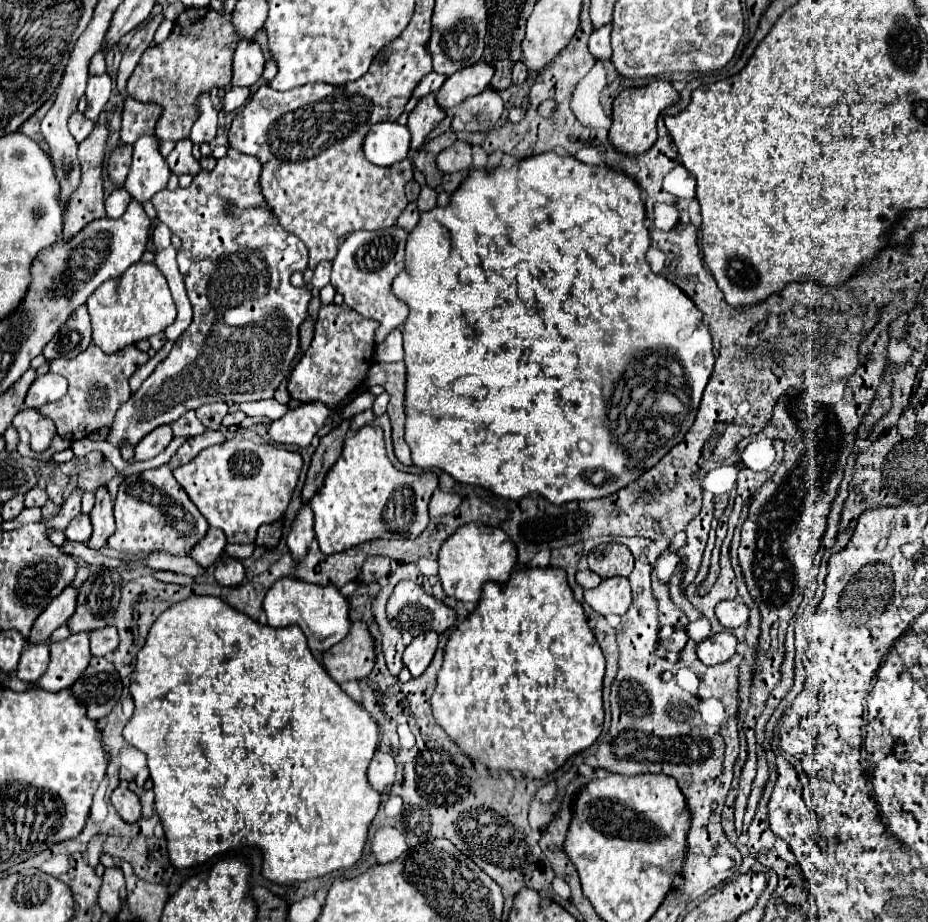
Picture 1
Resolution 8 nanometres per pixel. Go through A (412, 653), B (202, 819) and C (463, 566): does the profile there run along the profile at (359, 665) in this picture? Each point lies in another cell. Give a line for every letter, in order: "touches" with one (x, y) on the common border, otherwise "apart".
A: apart
B: touches (327, 671)
C: apart

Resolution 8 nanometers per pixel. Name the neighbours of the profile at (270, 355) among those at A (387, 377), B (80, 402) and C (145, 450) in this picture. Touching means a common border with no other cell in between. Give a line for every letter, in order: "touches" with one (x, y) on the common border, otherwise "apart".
A: apart
B: touches (117, 410)
C: touches (151, 431)

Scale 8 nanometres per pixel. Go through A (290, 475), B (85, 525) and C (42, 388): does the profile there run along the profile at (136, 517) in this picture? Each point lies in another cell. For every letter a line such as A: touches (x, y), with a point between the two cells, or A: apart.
A: touches (185, 490)
B: apart
C: apart

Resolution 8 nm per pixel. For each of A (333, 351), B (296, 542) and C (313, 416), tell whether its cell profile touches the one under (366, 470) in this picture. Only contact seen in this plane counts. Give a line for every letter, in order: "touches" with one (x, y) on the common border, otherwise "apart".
A: apart
B: touches (313, 519)
C: apart

